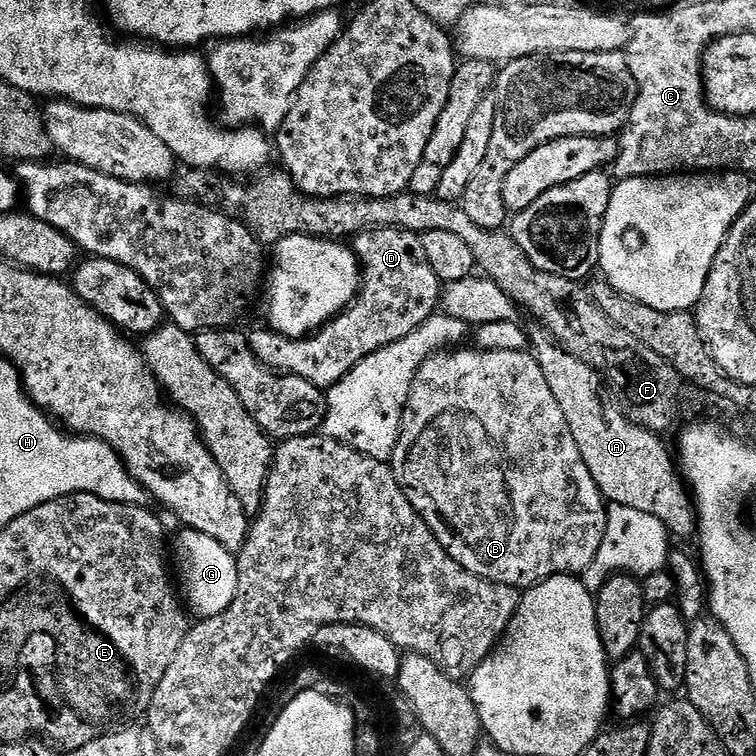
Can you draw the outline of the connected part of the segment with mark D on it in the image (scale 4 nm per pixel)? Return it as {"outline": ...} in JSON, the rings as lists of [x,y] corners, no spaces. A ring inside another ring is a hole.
{"outline":[[[370,230],[355,237],[350,247],[362,269],[359,299],[364,300],[365,316],[349,306],[325,327],[303,338],[284,336],[268,326],[249,331],[250,350],[254,350],[254,358],[258,358],[262,366],[284,376],[306,378],[306,382],[314,382],[314,386],[327,390],[346,378],[358,362],[390,346],[390,342],[406,338],[409,331],[418,330],[422,322],[437,315],[441,307],[442,281],[434,274],[430,262],[426,262],[426,249],[417,233]]]}

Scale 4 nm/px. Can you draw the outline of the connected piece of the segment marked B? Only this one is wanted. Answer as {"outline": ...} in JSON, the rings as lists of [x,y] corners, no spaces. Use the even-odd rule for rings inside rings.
{"outline":[[[460,346],[455,350],[436,352],[422,364],[414,378],[414,386],[410,390],[408,405],[404,408],[404,427],[391,458],[392,473],[402,486],[406,498],[414,506],[414,510],[430,526],[430,530],[438,538],[438,542],[470,574],[489,580],[495,584],[505,584],[508,588],[527,590],[555,576],[576,576],[584,573],[594,562],[594,554],[598,554],[598,546],[602,546],[602,534],[606,534],[606,514],[608,509],[604,495],[598,490],[594,478],[590,478],[590,470],[586,470],[586,462],[582,462],[582,454],[578,454],[578,446],[574,442],[574,434],[570,434],[570,426],[566,426],[566,418],[562,415],[562,406],[558,406],[558,398],[554,398],[546,377],[542,374],[542,366],[538,366],[536,357],[531,351],[511,352],[508,348],[496,348],[493,352],[479,352],[476,348]]]}

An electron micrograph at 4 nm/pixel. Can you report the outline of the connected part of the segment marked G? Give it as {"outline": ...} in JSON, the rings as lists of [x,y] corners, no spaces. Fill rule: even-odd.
{"outline":[[[184,528],[175,540],[176,568],[180,571],[179,587],[191,615],[196,618],[207,618],[222,614],[228,609],[230,602],[234,602],[238,590],[236,556],[230,550],[226,550],[226,546],[214,542],[214,538],[193,528]]]}

